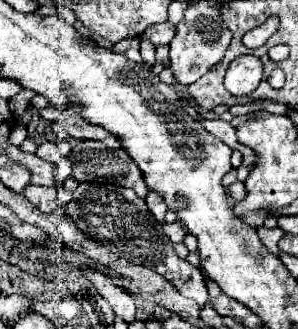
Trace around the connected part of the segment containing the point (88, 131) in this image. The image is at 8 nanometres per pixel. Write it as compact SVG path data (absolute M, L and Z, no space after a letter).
M78 108L64 110L60 114L60 118L52 124L52 130L54 130L54 134L58 134L62 130L76 140L100 140L108 148L120 148L120 142L116 142L116 136L108 136L108 132L104 132L104 128L96 128L96 126L88 124L84 118L80 118Z

